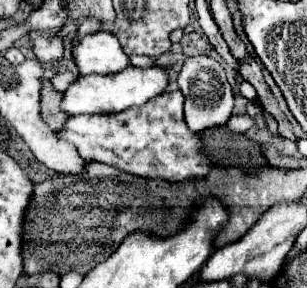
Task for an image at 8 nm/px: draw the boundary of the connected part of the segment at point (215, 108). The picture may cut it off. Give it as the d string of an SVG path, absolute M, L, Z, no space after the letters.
M206 55L188 57L178 73L178 87L184 93L184 117L190 131L202 133L206 129L222 127L228 123L234 107L234 93L220 61Z

